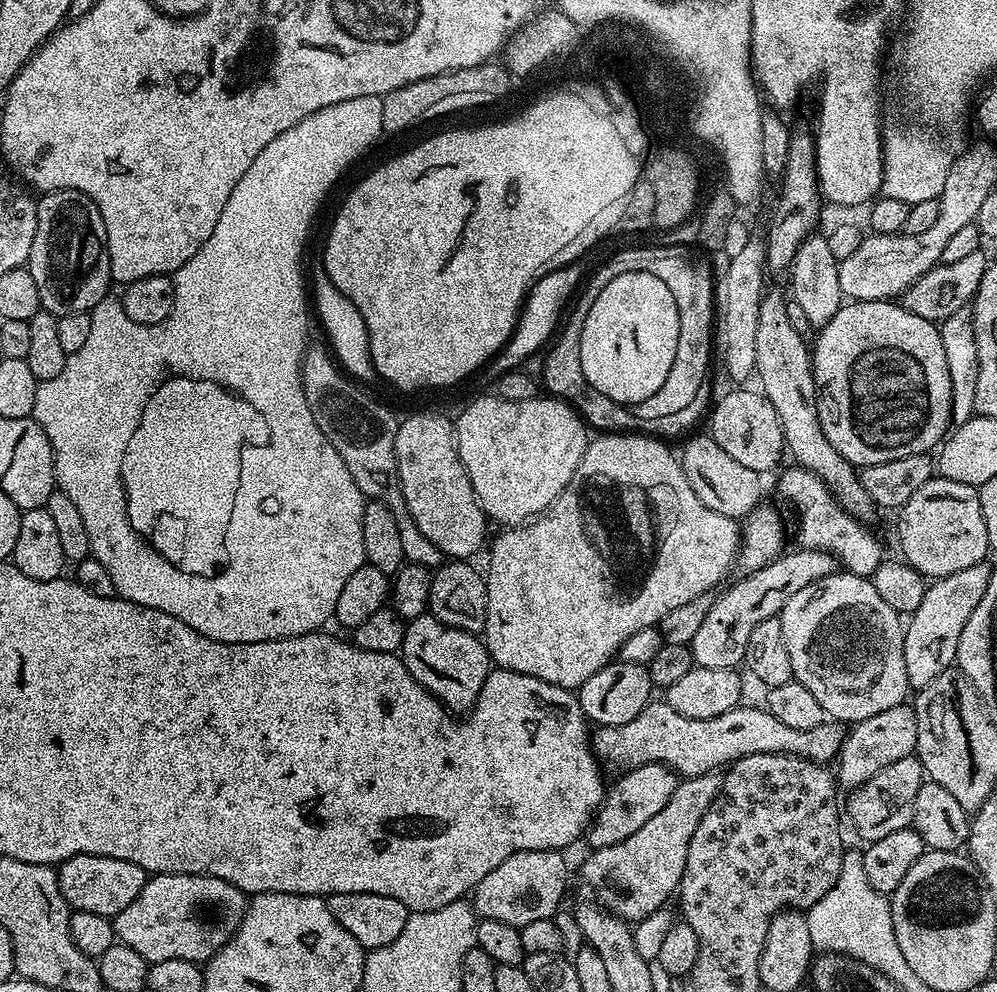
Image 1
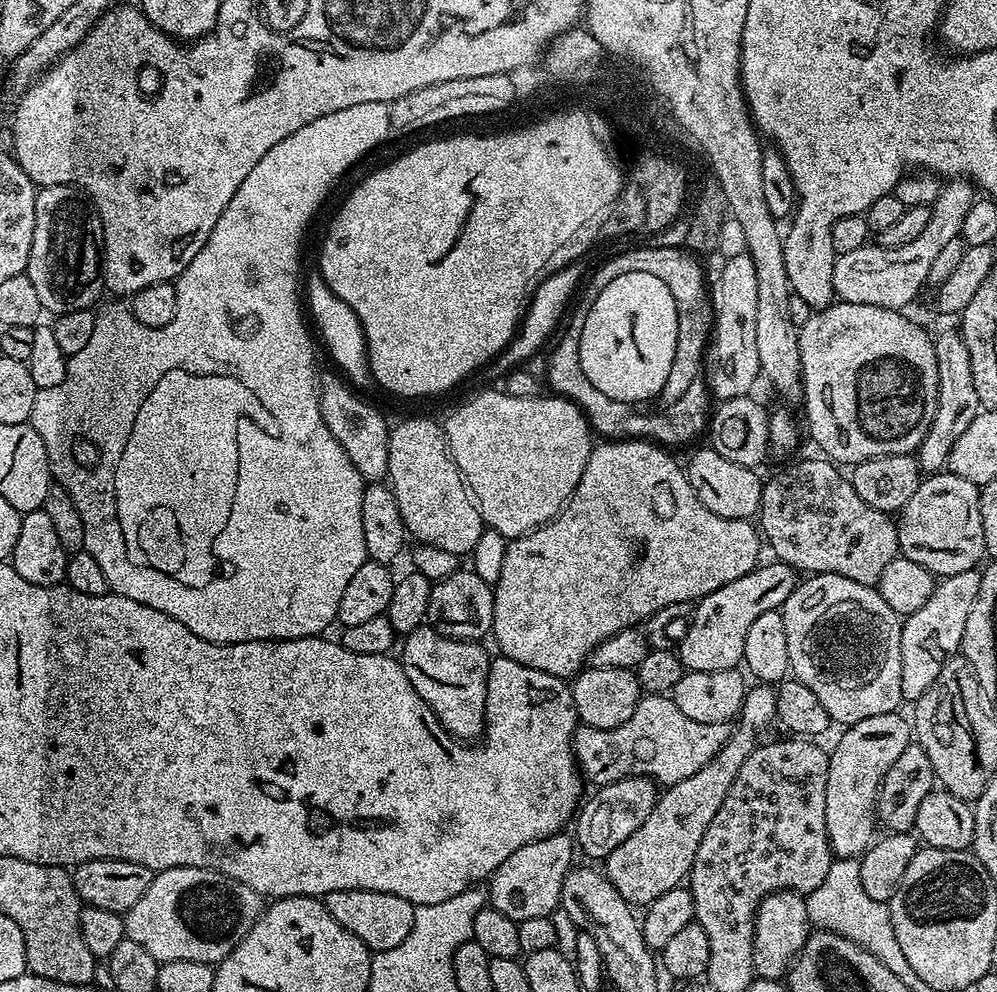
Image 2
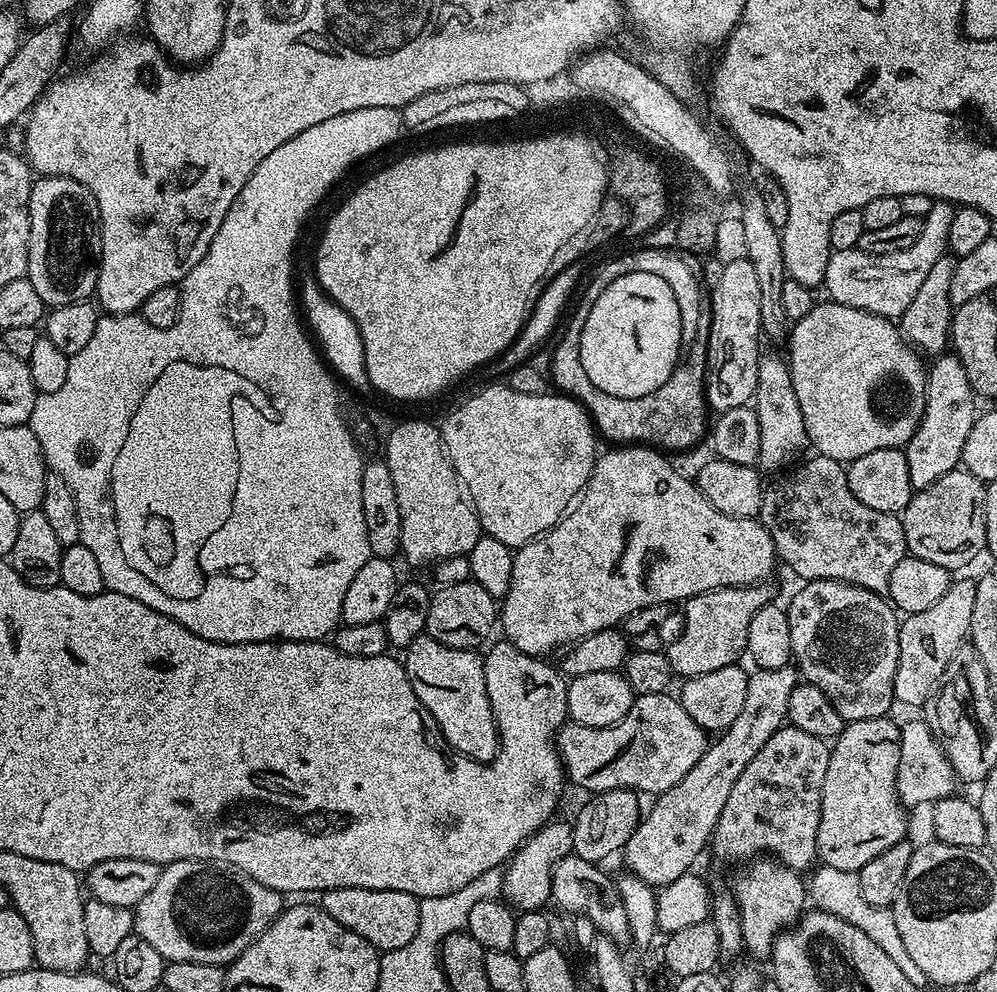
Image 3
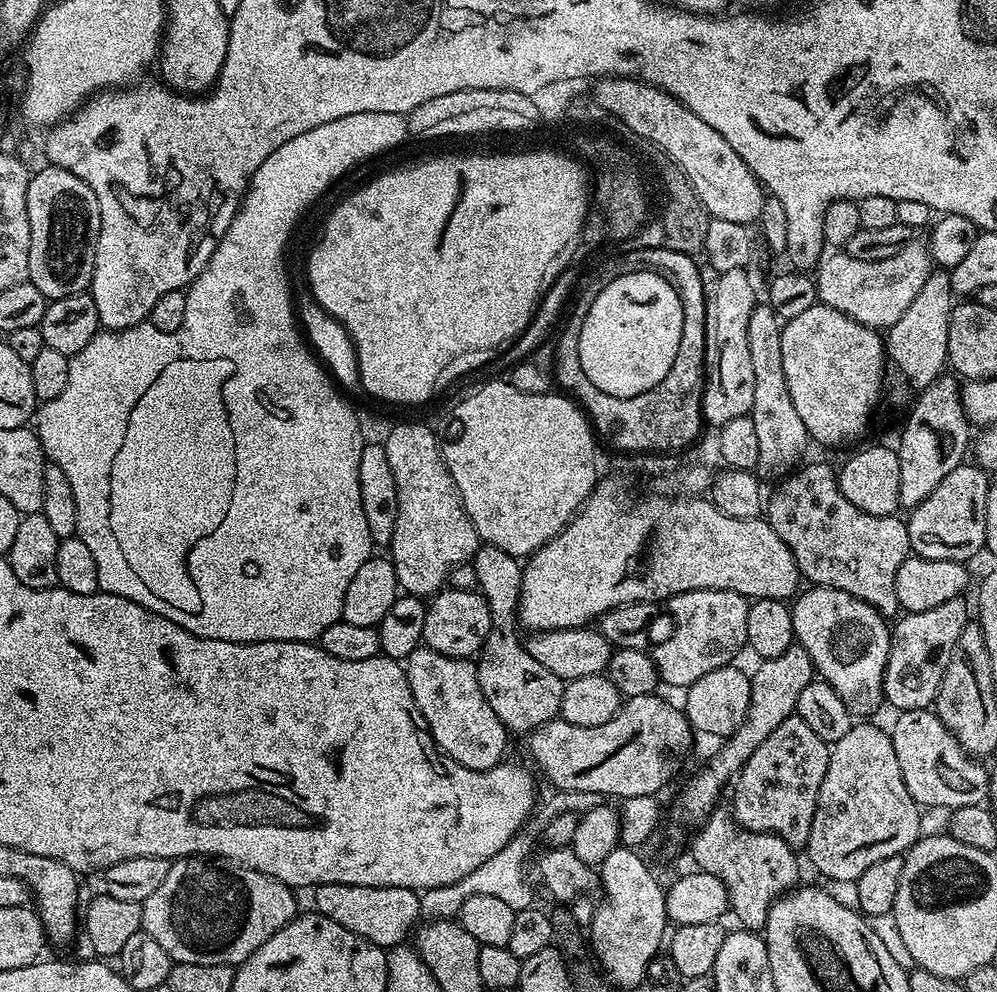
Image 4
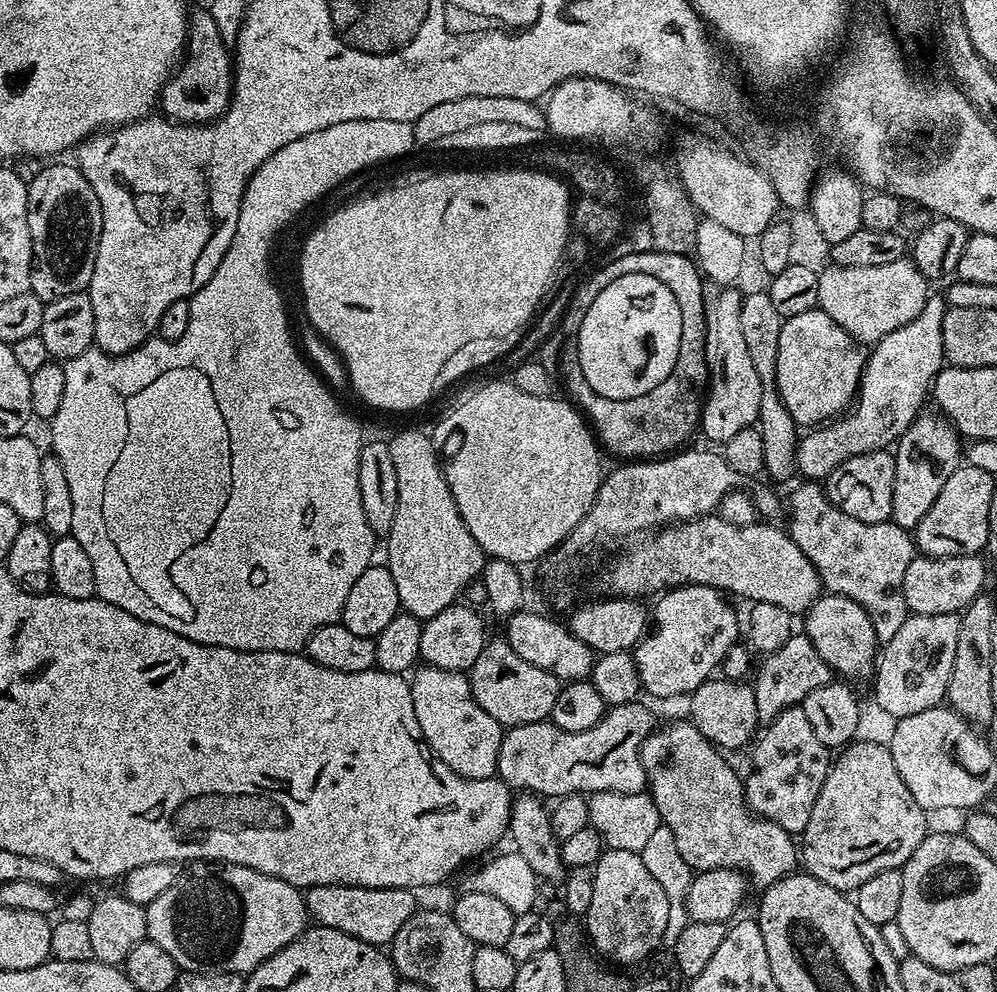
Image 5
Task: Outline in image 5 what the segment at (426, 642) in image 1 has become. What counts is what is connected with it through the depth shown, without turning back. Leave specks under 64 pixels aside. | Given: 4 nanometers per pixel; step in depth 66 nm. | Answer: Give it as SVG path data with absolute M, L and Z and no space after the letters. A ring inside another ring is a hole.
M424 664L417 667L411 673L412 697L414 698L414 718L418 718L418 726L422 726L424 741L432 747L432 753L450 770L454 770L462 778L493 778L497 775L496 763L498 762L498 750L505 734L501 724L488 713L483 703L476 701L472 693L472 684L469 677L462 672L450 669L442 669L434 664Z

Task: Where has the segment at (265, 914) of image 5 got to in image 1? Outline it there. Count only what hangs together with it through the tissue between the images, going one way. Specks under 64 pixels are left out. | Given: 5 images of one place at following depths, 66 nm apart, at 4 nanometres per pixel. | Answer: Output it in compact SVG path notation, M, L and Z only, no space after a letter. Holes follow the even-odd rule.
M159 874L153 875L142 886L142 894L126 906L112 920L119 943L130 946L149 964L166 962L166 958L186 958L197 962L207 962L219 948L226 946L230 938L238 930L244 912L248 909L249 897L238 886L226 882L222 878L213 876L199 876L198 874Z

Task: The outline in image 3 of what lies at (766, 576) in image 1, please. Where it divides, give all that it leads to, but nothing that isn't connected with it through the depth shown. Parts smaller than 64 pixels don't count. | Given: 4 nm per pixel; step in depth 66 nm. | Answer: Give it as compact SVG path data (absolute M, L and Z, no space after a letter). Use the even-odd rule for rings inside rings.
M761 582L738 588L719 588L683 601L684 629L680 637L666 648L673 673L677 677L687 678L710 674L710 670L722 670L722 666L737 663L741 659L739 656L745 655L754 614L758 614L762 606L773 603L774 596L768 586Z

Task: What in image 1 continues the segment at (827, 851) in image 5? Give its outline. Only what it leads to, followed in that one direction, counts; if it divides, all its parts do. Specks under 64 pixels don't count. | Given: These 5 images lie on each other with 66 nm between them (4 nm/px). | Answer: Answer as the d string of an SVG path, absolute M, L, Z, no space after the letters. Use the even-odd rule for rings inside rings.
M907 703L894 706L890 710L882 710L882 714L874 714L874 718L853 723L851 728L844 737L844 745L840 748L838 763L834 768L839 783L843 787L845 784L848 790L859 788L870 778L874 778L878 770L890 766L890 762L898 762L898 758L906 758L916 751L918 738L916 710Z

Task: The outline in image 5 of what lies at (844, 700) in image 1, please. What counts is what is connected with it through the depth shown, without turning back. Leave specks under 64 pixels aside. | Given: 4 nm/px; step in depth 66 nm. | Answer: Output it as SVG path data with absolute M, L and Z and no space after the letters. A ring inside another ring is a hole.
M822 594L803 613L803 635L814 642L814 650L828 663L833 673L844 676L864 676L873 671L878 659L875 628L862 606L845 596Z

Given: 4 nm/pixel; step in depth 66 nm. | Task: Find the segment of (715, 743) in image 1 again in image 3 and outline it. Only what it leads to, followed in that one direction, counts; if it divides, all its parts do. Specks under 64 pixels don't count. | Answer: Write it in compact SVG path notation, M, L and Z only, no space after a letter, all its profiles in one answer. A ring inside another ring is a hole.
M668 692L636 696L632 701L626 718L619 720L614 726L591 728L571 722L565 723L556 735L556 751L560 753L560 761L564 764L564 775L580 788L585 788L588 794L609 792L619 788L630 788L637 794L652 792L659 794L670 790L696 763L698 758L708 749L709 733L704 731L690 714L686 714L679 699Z

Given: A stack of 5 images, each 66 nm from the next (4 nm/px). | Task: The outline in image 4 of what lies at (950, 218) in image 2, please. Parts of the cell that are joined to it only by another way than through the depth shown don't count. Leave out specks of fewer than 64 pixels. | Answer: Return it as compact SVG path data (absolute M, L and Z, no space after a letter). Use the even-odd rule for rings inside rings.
M911 242L894 257L882 261L863 261L848 256L844 250L832 255L836 256L825 255L814 272L819 303L877 330L891 328L902 314L906 314L910 302L914 302L918 290L922 290L926 278L934 270L932 253L924 242Z

